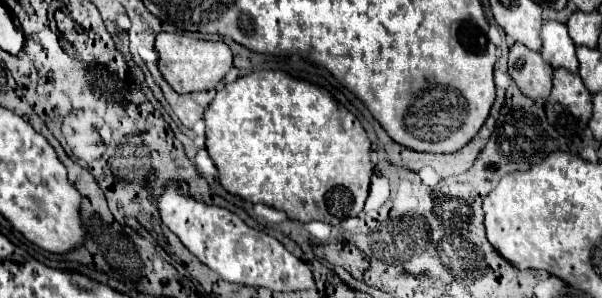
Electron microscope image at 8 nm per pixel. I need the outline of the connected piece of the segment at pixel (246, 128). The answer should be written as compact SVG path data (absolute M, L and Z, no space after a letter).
M279 70L253 72L233 84L225 84L217 92L205 110L205 124L207 152L227 192L253 204L269 204L299 222L321 220L335 226L363 210L373 176L371 142L357 116L341 106L327 90Z

